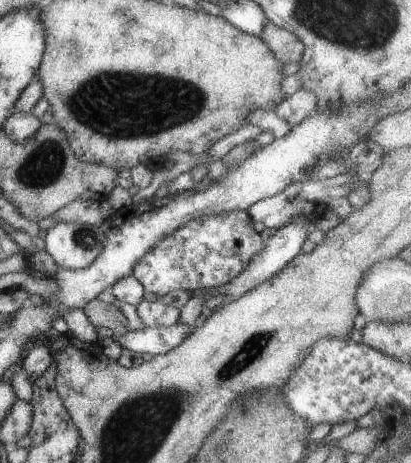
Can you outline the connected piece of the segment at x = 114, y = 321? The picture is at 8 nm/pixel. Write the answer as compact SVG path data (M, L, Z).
M98 298L90 300L83 308L89 322L96 327L105 326L113 330L115 335L122 335L127 326L127 318L123 315L119 304L105 303Z

